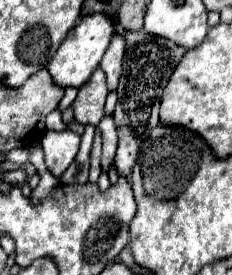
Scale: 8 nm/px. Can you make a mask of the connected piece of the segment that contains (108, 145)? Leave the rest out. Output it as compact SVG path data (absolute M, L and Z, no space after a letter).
M105 116L99 122L99 132L103 138L103 156L101 156L101 166L103 170L107 170L113 164L113 156L115 156L115 148L117 148L117 130L115 130L115 120L113 116Z

